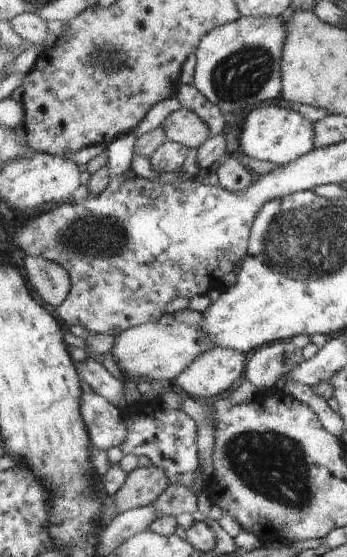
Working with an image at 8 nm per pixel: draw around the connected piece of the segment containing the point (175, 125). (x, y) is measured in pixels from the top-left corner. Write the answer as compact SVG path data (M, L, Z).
M181 107L161 122L169 141L189 148L203 146L209 138L209 126L192 110Z

